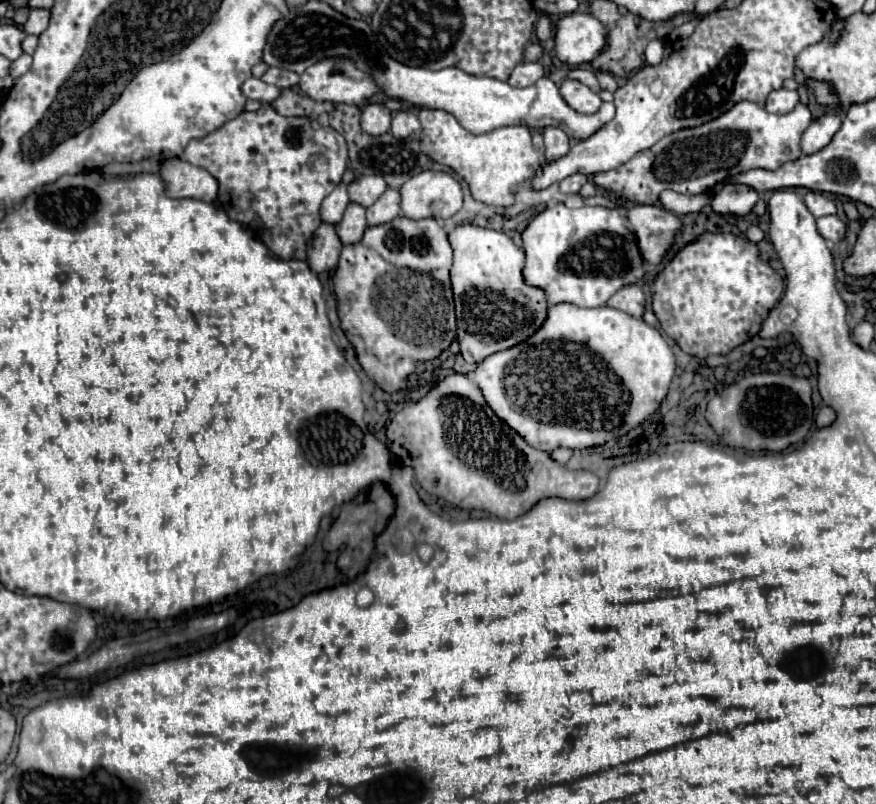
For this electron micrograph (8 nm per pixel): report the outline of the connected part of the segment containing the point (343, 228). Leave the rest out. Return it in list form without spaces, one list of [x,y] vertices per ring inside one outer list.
[[[350,203],[344,211],[342,221],[336,225],[338,237],[344,245],[350,243],[358,243],[366,231],[368,223],[366,223],[366,207],[358,205],[358,203]]]

